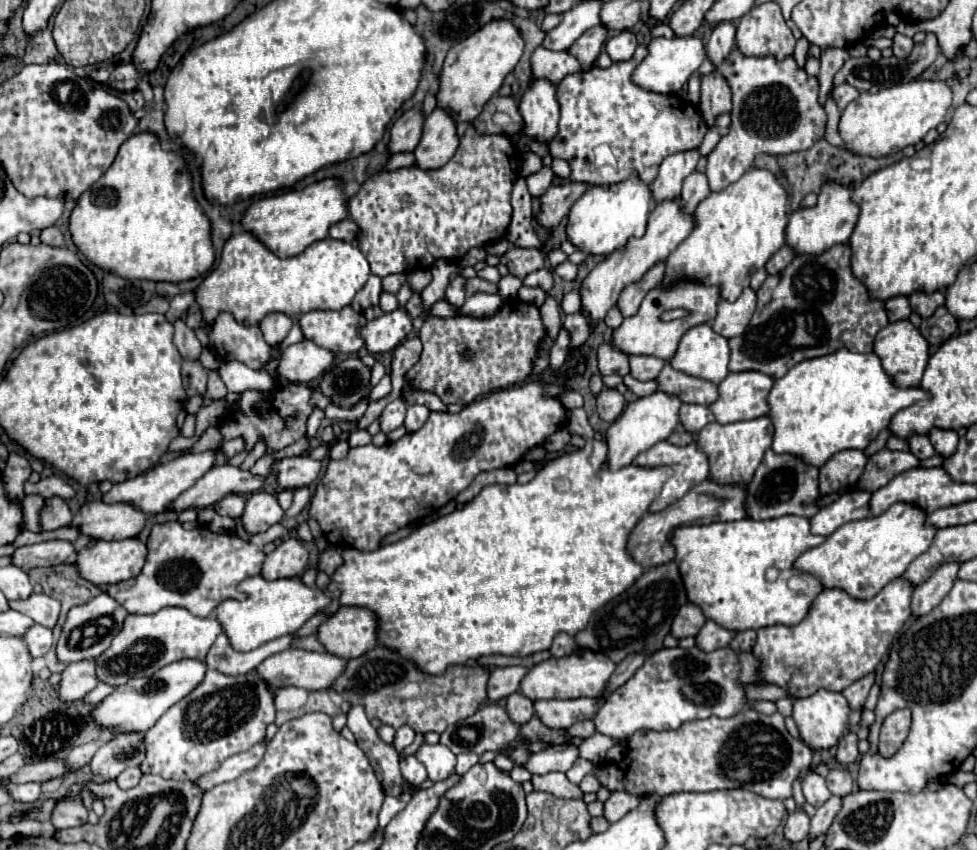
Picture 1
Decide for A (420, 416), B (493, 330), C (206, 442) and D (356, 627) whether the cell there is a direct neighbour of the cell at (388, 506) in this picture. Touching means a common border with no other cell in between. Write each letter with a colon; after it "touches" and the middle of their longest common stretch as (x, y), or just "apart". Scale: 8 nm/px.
A: touches (422, 426)
B: touches (496, 390)
C: apart
D: apart

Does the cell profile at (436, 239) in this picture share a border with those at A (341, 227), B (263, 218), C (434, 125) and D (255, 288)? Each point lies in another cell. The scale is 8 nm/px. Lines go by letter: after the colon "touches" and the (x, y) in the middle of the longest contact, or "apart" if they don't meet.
A: touches (356, 225)
B: touches (347, 208)
C: touches (444, 164)
D: touches (365, 256)

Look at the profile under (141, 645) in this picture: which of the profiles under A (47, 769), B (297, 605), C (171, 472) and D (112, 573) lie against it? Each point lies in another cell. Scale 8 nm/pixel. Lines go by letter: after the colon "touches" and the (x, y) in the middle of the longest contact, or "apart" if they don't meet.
A: apart
B: touches (218, 623)
C: apart
D: apart

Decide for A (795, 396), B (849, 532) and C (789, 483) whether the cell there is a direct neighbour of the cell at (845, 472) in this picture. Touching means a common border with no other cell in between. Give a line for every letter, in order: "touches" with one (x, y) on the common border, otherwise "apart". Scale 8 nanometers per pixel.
A: touches (837, 453)
B: apart
C: touches (818, 483)

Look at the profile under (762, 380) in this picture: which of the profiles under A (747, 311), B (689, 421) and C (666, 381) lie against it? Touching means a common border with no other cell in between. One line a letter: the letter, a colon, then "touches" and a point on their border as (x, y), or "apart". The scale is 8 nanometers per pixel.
A: apart
B: touches (711, 411)
C: touches (717, 396)

